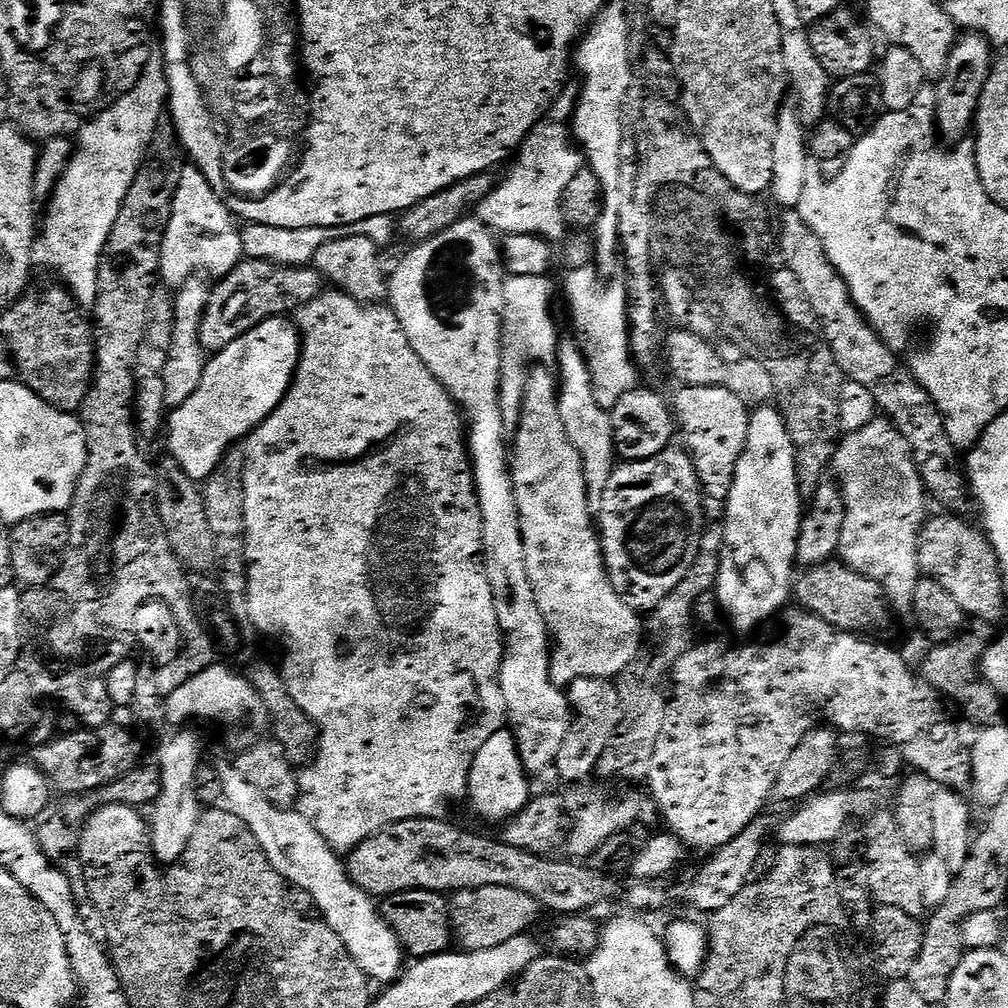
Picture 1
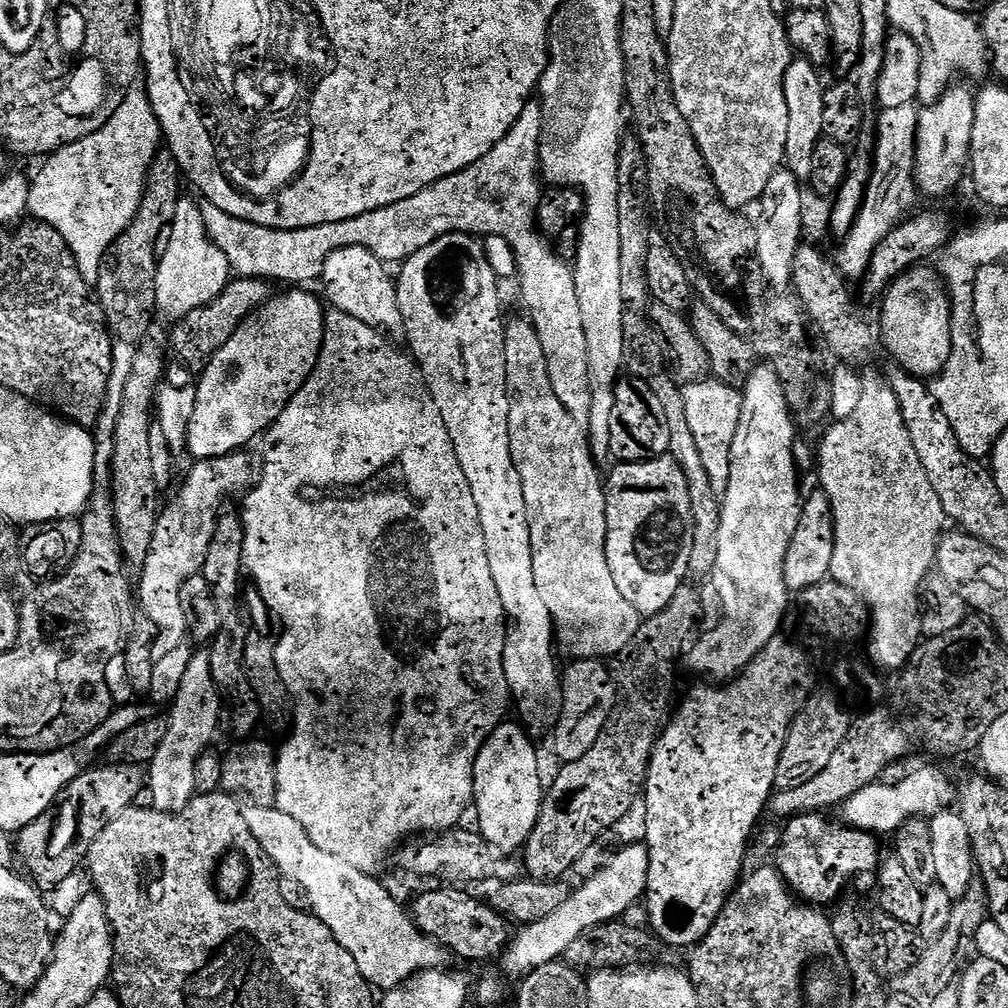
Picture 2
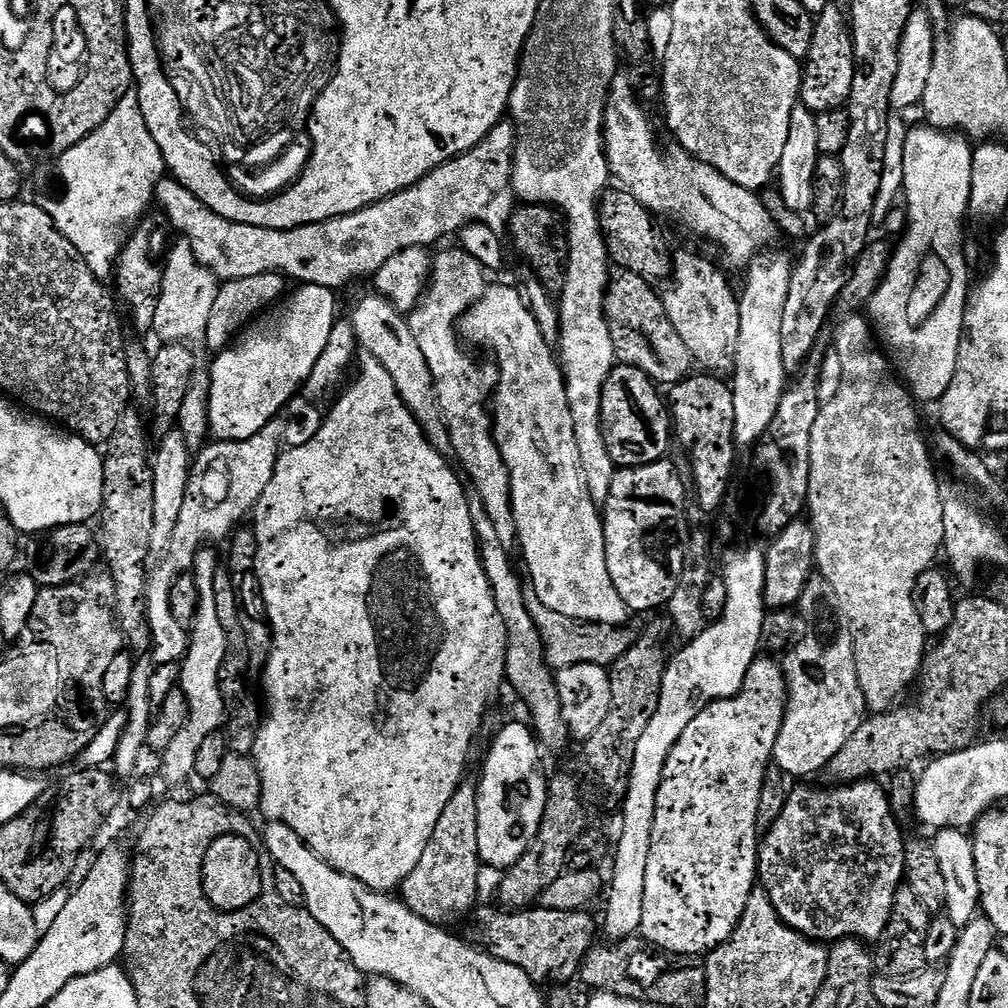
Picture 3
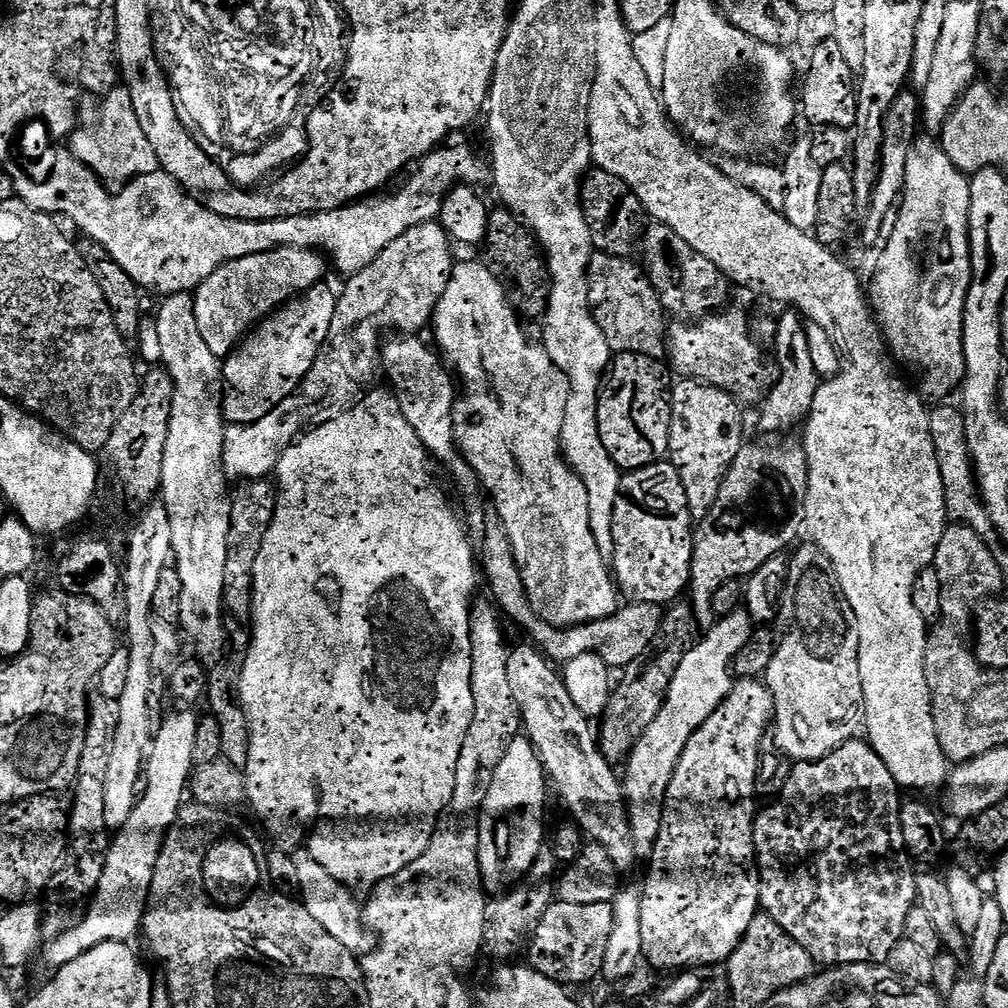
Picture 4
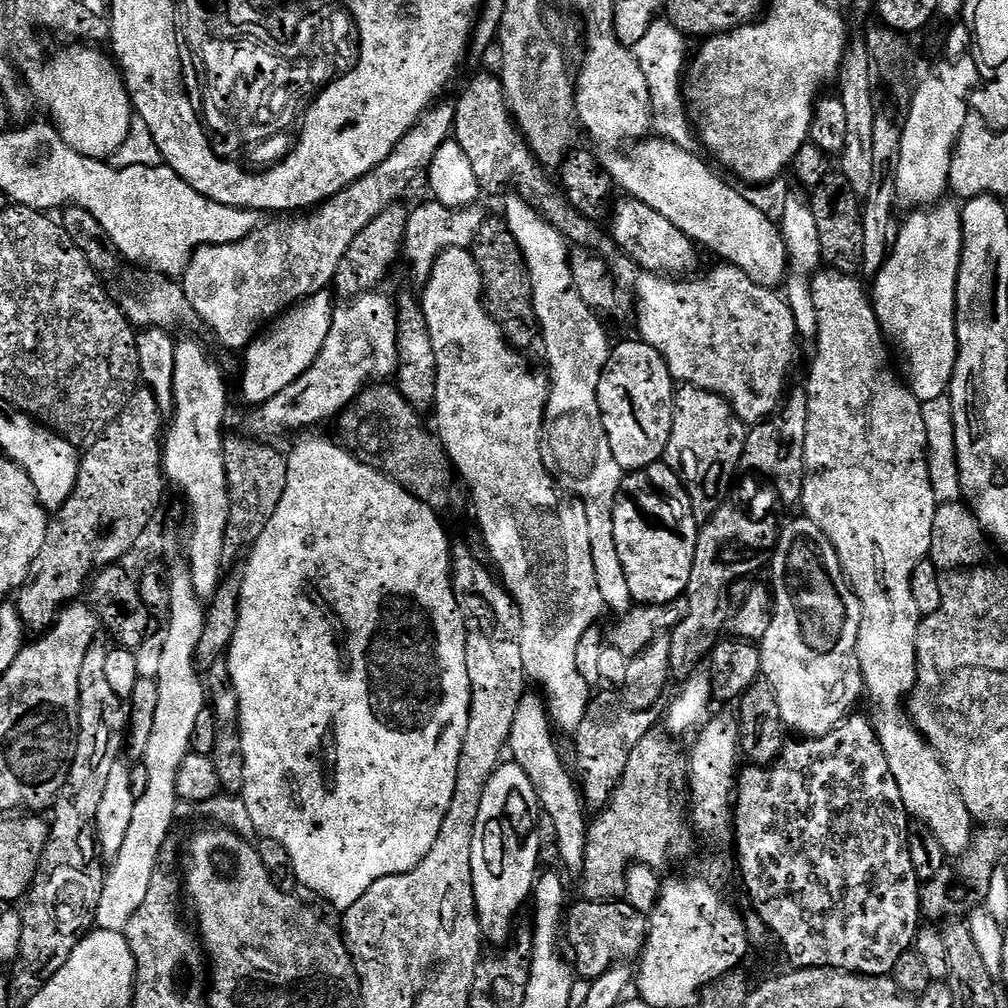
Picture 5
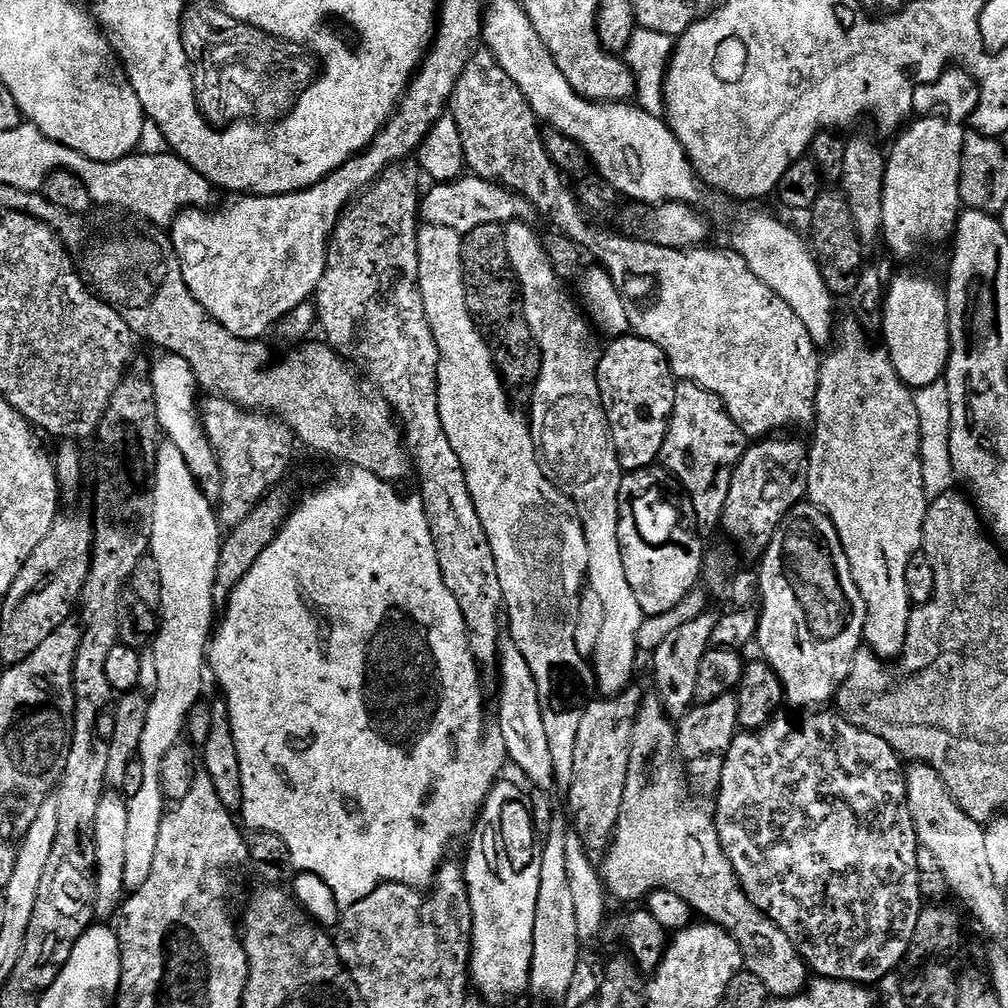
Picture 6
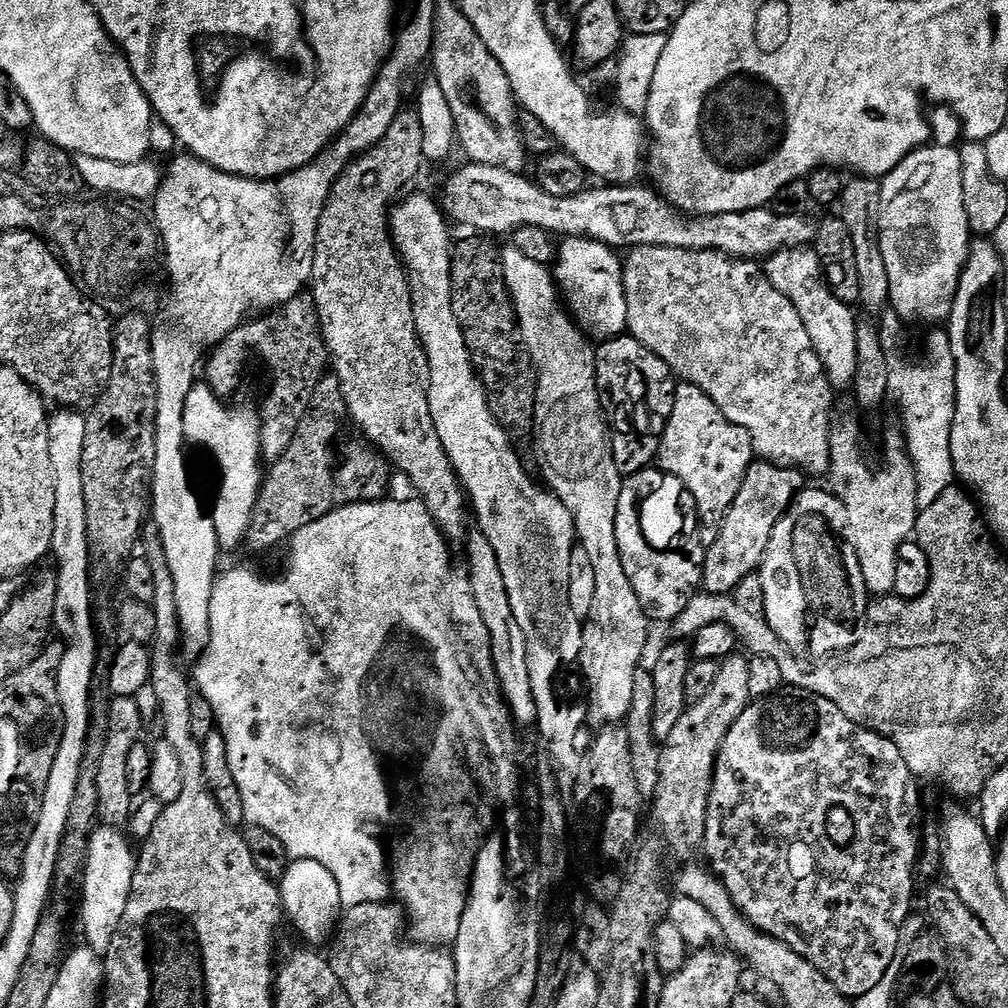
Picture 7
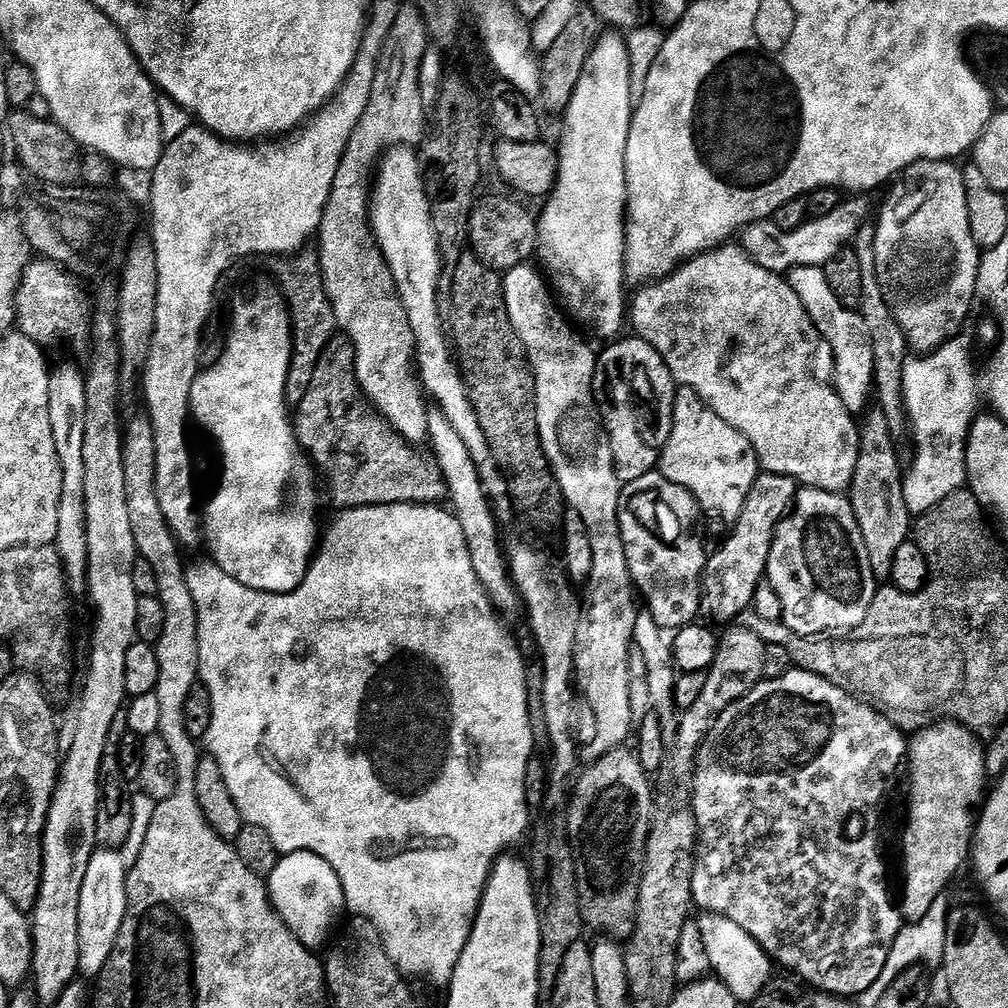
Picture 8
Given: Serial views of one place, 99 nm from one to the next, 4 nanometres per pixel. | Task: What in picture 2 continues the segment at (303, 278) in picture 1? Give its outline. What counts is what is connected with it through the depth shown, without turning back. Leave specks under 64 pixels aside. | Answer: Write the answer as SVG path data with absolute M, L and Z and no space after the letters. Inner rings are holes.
M236 278L228 283L222 294L218 294L218 298L214 298L214 302L198 310L190 310L190 314L171 325L168 333L171 359L176 359L184 368L203 370L212 361L214 354L222 350L222 346L226 346L226 342L235 334L241 322L270 299L268 288L270 284L267 280Z

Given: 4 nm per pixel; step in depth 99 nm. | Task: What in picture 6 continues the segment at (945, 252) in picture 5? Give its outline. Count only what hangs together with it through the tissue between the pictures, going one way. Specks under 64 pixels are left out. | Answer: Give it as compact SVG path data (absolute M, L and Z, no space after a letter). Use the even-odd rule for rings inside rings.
M896 276L888 284L884 296L884 323L882 325L883 347L888 350L894 370L906 387L917 390L938 383L948 370L948 359L952 353L950 326L948 325L948 297L928 276Z

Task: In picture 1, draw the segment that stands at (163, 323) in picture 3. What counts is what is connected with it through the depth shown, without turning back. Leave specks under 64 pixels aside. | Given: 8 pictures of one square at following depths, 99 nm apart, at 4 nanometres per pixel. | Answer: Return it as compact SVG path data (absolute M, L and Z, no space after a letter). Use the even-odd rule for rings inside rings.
M196 166L185 167L182 178L178 178L170 222L160 247L158 276L172 290L179 290L186 281L193 279L194 274L199 273L196 272L199 268L223 274L236 267L244 256L240 228L232 221L232 208L225 203L217 185L192 167Z

